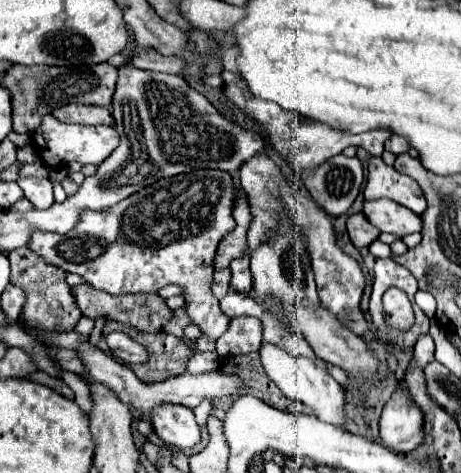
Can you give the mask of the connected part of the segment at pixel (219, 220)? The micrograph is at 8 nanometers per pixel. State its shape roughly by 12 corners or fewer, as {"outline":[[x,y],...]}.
{"outline":[[233,177],[159,179],[29,247],[111,295],[181,285],[219,339],[209,287]]}

